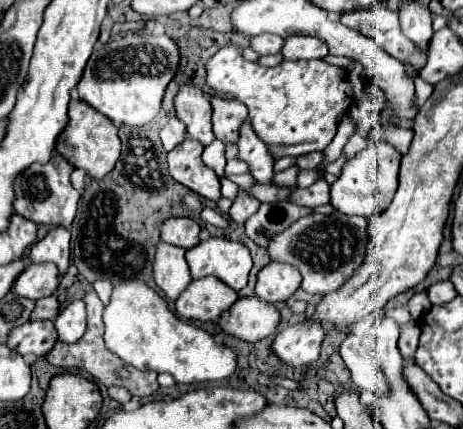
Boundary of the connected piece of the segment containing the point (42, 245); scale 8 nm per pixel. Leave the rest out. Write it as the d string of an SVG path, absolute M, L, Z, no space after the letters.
M55 227L45 235L45 239L37 241L29 251L31 263L55 263L61 277L69 269L69 255L71 255L71 233L65 227Z

